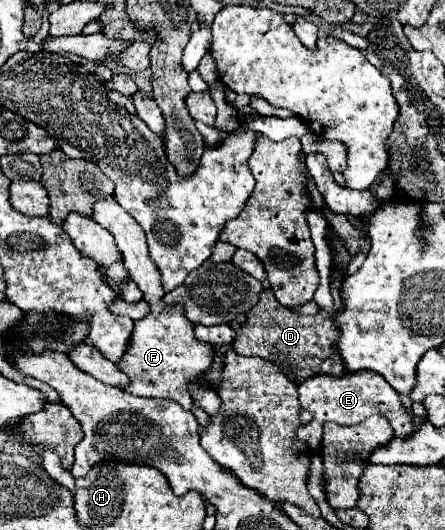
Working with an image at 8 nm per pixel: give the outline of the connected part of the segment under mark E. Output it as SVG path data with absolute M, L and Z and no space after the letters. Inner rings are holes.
M359 371L359 375L341 375L341 377L317 375L317 379L307 379L307 383L299 385L299 403L303 409L313 413L313 421L297 429L297 439L307 443L311 449L319 449L323 421L335 421L339 425L355 425L379 413L391 423L395 437L399 439L407 439L413 431L417 431L413 415L401 403L399 393L393 387L387 387L387 383L383 383L383 377L373 371Z

